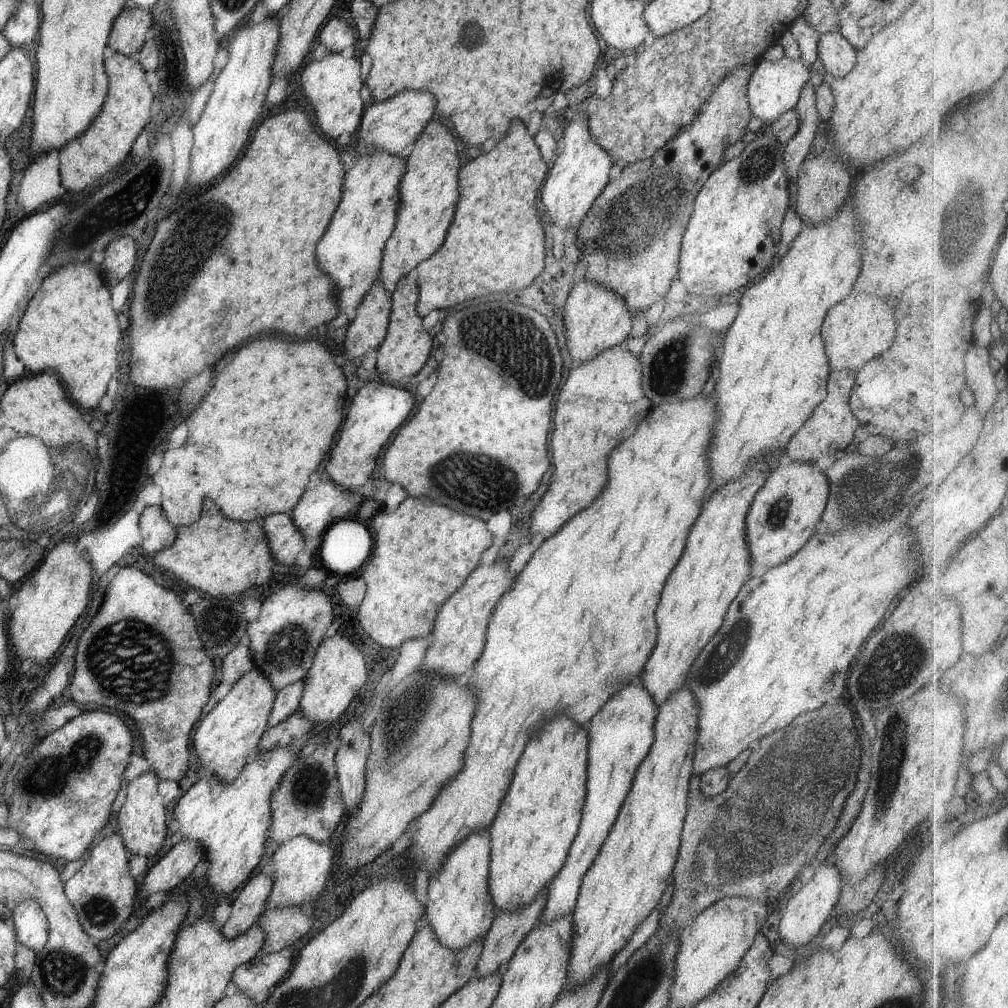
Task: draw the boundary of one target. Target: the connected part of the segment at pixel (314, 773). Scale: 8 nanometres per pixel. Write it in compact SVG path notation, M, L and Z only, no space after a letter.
M335 742L304 751L294 766L282 776L280 786L272 792L272 824L268 837L274 842L282 845L300 835L320 843L330 841L330 836L346 814L335 768L336 752Z

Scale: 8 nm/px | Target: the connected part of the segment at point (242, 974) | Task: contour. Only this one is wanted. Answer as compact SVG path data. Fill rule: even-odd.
M291 947L279 952L262 952L240 968L236 968L232 982L248 998L254 999L263 990L272 990L292 970L294 950Z

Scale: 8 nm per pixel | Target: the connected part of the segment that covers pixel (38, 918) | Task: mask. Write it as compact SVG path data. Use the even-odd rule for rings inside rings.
M29 899L14 908L14 925L18 928L18 943L36 952L49 941L49 922L37 901Z

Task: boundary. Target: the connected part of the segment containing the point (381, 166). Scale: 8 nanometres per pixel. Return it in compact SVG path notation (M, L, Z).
M403 90L385 101L376 100L363 112L358 127L359 146L366 148L365 154L357 155L355 166L343 178L340 204L336 207L326 234L316 244L318 268L328 275L337 290L337 305L344 312L349 324L355 319L358 305L379 278L383 250L395 227L396 213L399 205L398 187L402 175L406 174L405 153L413 146L424 127L435 113L436 100L428 92Z

